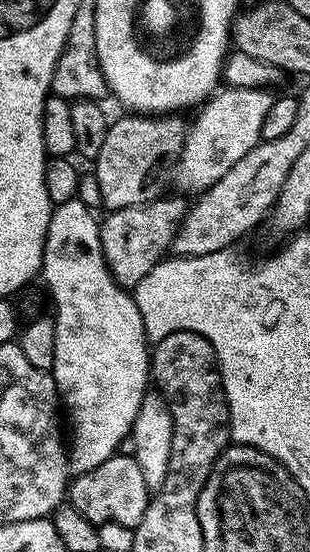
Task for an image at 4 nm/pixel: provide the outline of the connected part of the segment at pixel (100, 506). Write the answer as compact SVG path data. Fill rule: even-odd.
M119 452L110 460L106 460L106 464L98 464L98 468L92 469L91 472L75 475L71 479L66 495L70 505L78 512L82 512L82 516L86 516L86 520L90 520L92 525L97 528L107 522L134 528L142 520L142 516L146 512L149 497L150 491L146 480L142 480L142 468L138 468L135 458Z

